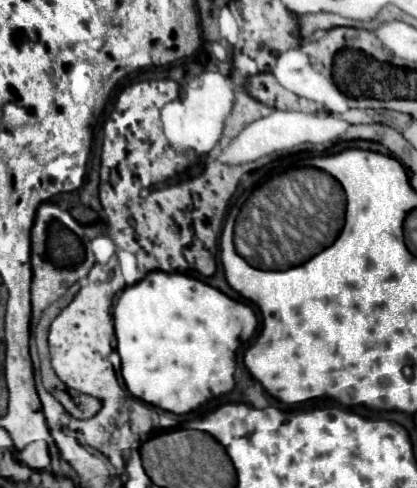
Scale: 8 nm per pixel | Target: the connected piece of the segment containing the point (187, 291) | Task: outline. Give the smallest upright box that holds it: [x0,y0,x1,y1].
[114,272,256,414]

